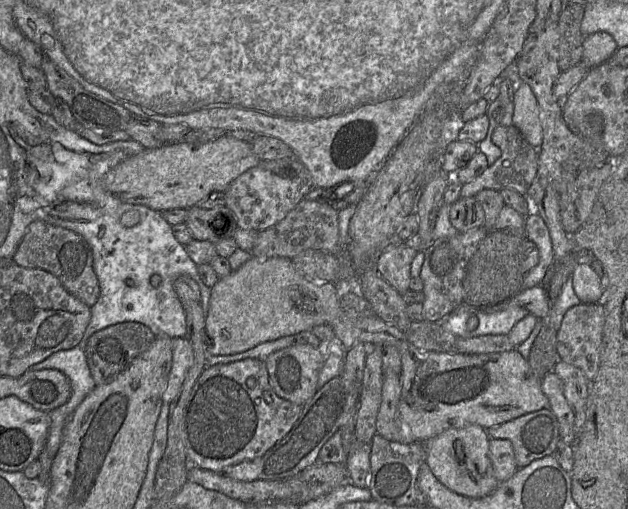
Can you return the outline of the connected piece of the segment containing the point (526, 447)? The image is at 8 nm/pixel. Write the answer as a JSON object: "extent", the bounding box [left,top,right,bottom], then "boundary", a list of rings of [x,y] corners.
{"extent":[486,407,560,469],"boundary":[[[550,407],[486,430],[491,439],[511,441],[518,469],[534,460],[552,455],[560,440],[559,423]]]}

